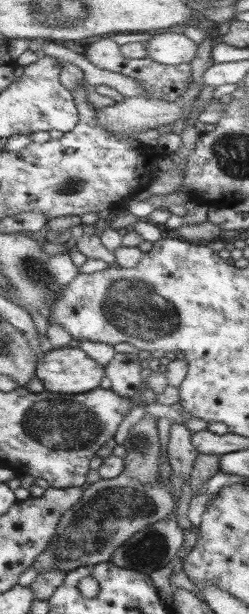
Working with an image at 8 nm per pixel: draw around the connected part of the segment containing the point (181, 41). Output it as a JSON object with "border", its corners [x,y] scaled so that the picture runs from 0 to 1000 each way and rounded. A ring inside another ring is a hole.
{"border":[[[727,49],[618,52],[614,60],[582,67],[586,93],[651,106],[755,104],[787,81],[791,72],[735,57]]]}

